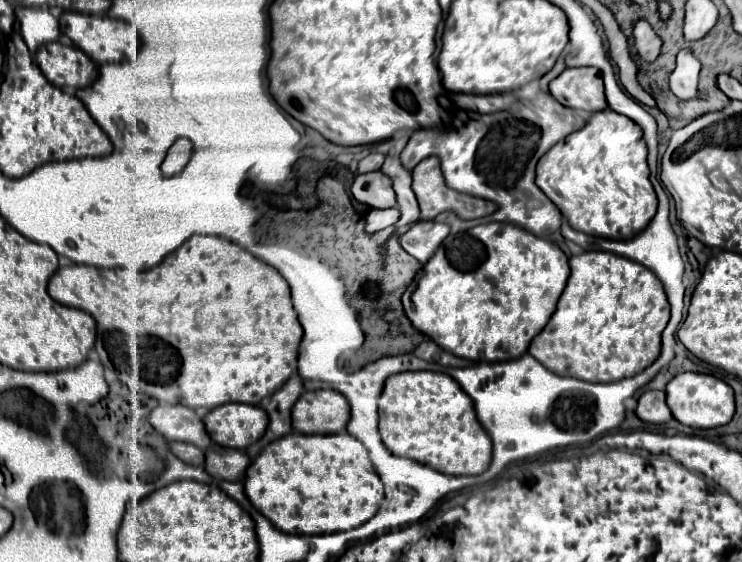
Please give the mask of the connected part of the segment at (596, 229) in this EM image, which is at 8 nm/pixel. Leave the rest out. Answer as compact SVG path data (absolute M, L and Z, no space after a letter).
M610 108L592 114L584 128L572 132L568 138L554 144L536 164L536 186L558 206L568 224L580 232L592 236L604 236L614 240L626 240L636 236L648 226L648 220L656 214L656 194L648 180L646 144L642 140L640 126Z

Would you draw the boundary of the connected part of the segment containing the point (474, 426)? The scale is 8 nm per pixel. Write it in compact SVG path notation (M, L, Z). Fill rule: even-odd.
M400 372L386 380L380 396L380 436L384 446L404 458L424 462L452 476L476 476L490 466L492 442L476 420L470 396L442 372Z

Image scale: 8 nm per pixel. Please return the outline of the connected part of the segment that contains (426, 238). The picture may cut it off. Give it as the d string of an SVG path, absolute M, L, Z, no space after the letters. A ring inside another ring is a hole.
M418 220L416 224L410 226L408 232L404 232L398 238L398 242L408 254L412 254L416 260L424 264L442 244L448 232L450 232L448 224L440 224L436 220Z

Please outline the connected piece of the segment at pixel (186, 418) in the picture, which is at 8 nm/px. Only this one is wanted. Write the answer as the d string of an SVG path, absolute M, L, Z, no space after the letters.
M158 406L154 408L146 420L166 438L190 442L200 450L210 446L210 438L204 432L204 424L192 408L186 406Z

